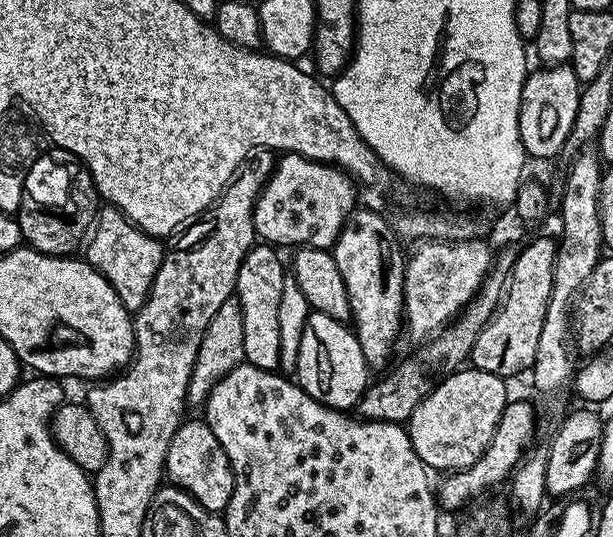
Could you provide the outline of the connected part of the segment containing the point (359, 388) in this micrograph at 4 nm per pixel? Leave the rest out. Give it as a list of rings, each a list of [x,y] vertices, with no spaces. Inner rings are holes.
[[[314,312],[307,317],[295,370],[297,381],[306,394],[313,396],[313,400],[322,406],[331,406],[344,412],[350,411],[350,406],[351,409],[358,407],[359,399],[363,397],[371,380],[370,367],[352,331],[344,323],[333,320],[333,316]]]

